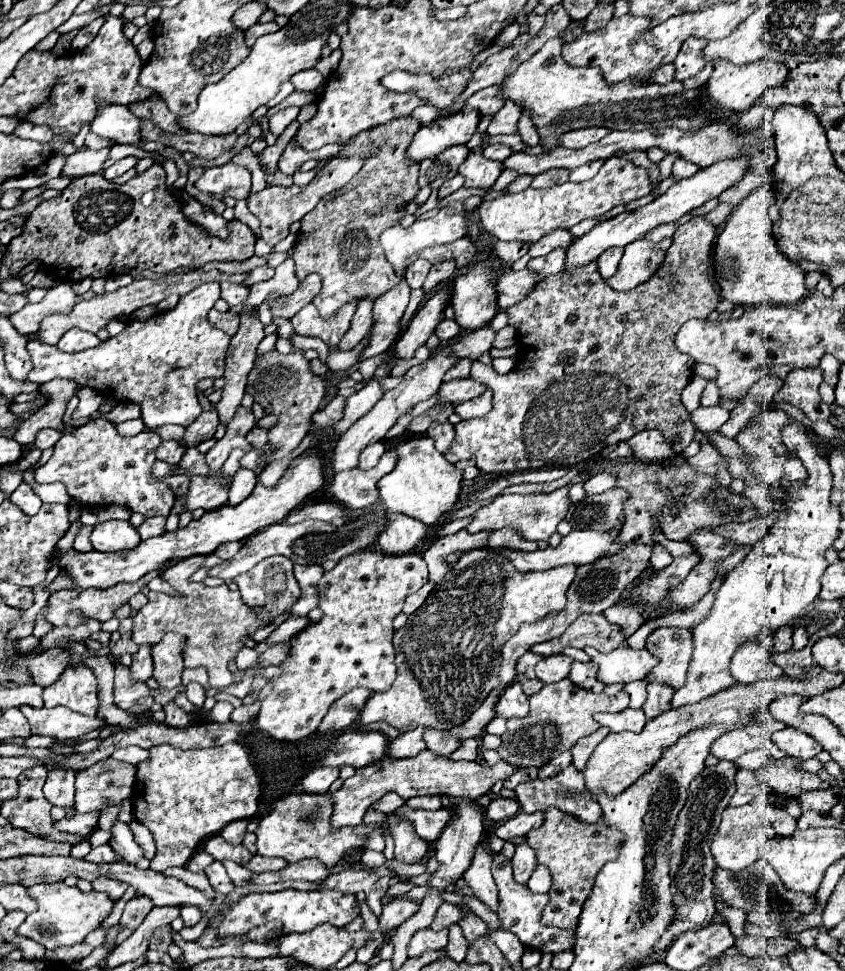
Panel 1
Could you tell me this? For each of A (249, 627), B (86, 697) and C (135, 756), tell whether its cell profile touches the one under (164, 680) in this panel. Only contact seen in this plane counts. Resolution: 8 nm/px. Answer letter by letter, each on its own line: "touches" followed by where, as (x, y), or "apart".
A: touches (184, 643)
B: apart
C: apart

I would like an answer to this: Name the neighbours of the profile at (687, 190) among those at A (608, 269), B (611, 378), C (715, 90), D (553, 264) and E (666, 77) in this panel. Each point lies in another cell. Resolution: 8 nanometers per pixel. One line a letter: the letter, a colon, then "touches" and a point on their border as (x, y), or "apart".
A: touches (607, 249)
B: touches (579, 266)
C: apart
D: touches (565, 258)
E: apart

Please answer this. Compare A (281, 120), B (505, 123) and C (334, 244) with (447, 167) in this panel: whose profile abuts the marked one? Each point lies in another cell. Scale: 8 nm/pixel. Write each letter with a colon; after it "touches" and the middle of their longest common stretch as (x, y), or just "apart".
A: apart
B: apart
C: touches (418, 176)

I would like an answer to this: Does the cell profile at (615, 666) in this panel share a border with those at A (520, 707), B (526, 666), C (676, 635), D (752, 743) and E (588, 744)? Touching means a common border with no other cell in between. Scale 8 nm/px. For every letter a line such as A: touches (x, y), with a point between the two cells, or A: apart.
A: apart
B: apart
C: touches (655, 664)
D: apart
E: apart

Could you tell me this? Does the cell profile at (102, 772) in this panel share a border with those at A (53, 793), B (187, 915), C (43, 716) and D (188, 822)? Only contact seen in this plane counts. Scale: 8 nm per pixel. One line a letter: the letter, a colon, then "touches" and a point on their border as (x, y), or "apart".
A: touches (74, 792)
B: apart
C: apart
D: touches (134, 783)

